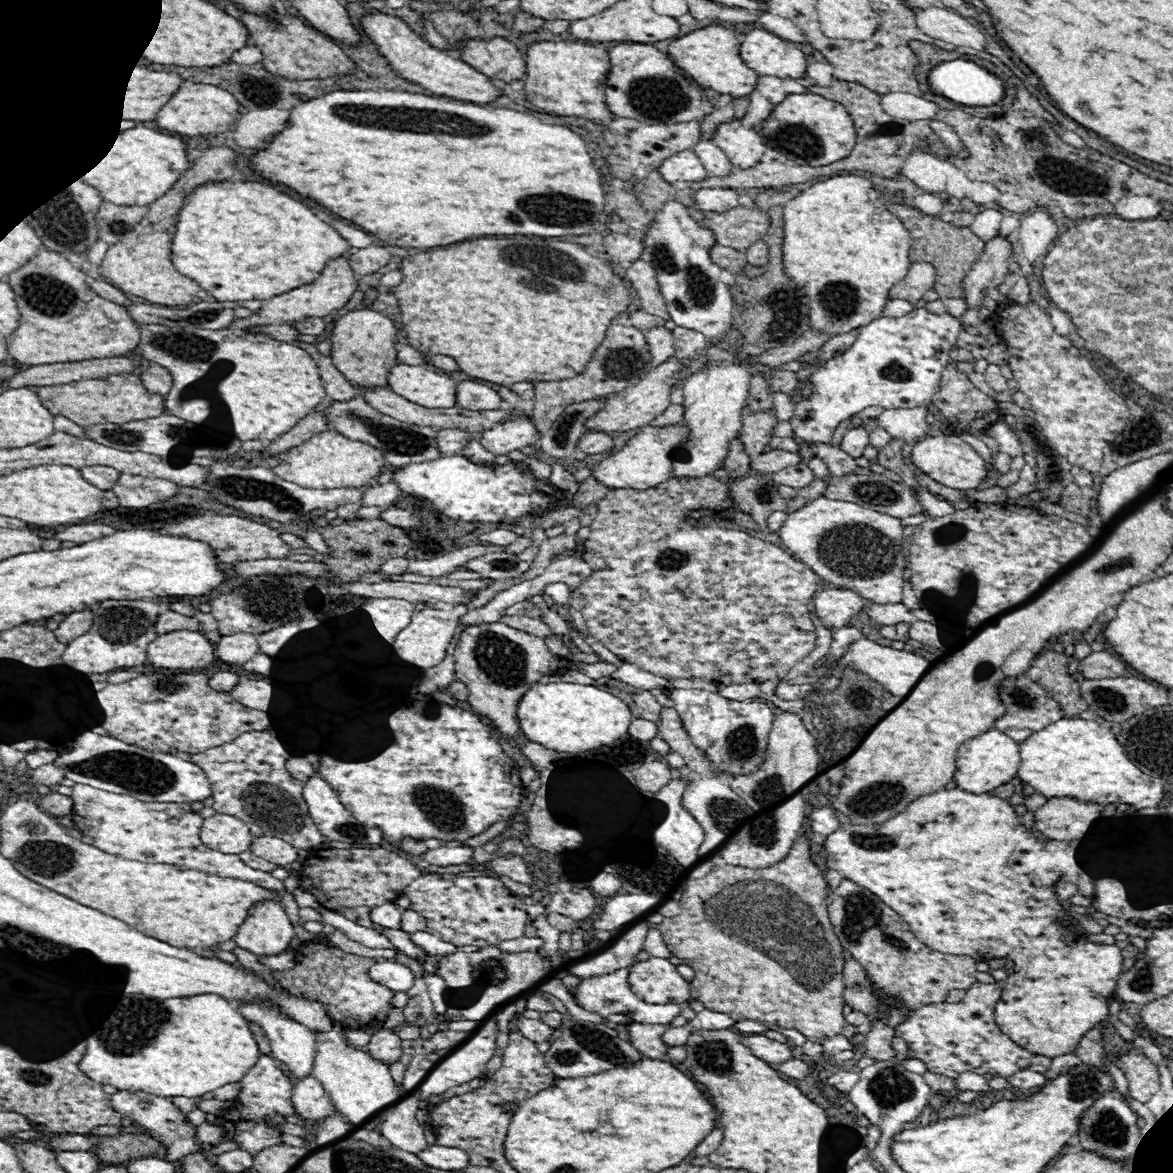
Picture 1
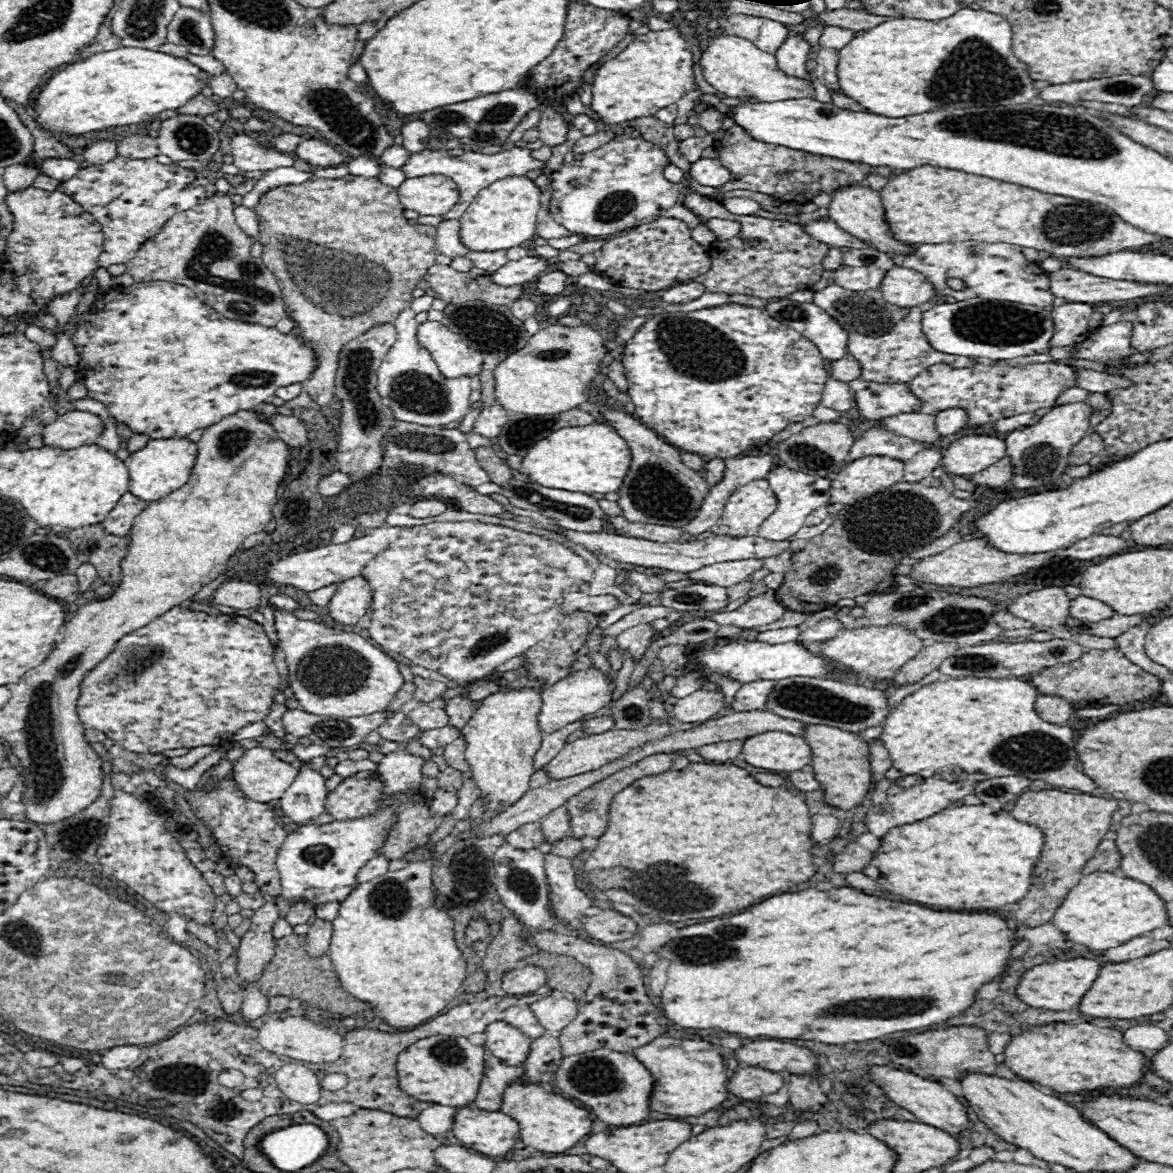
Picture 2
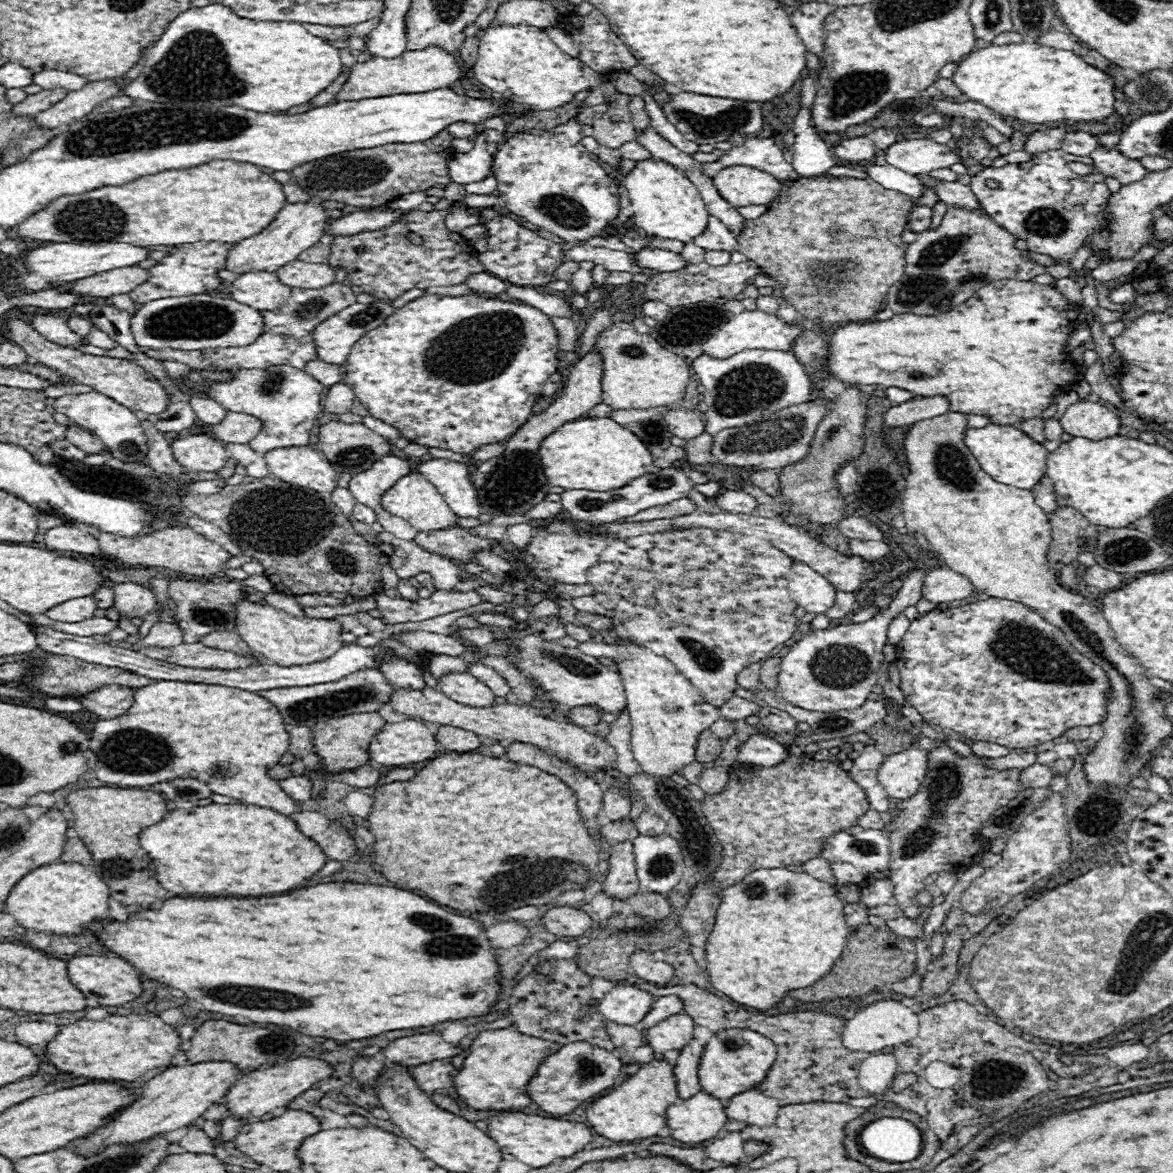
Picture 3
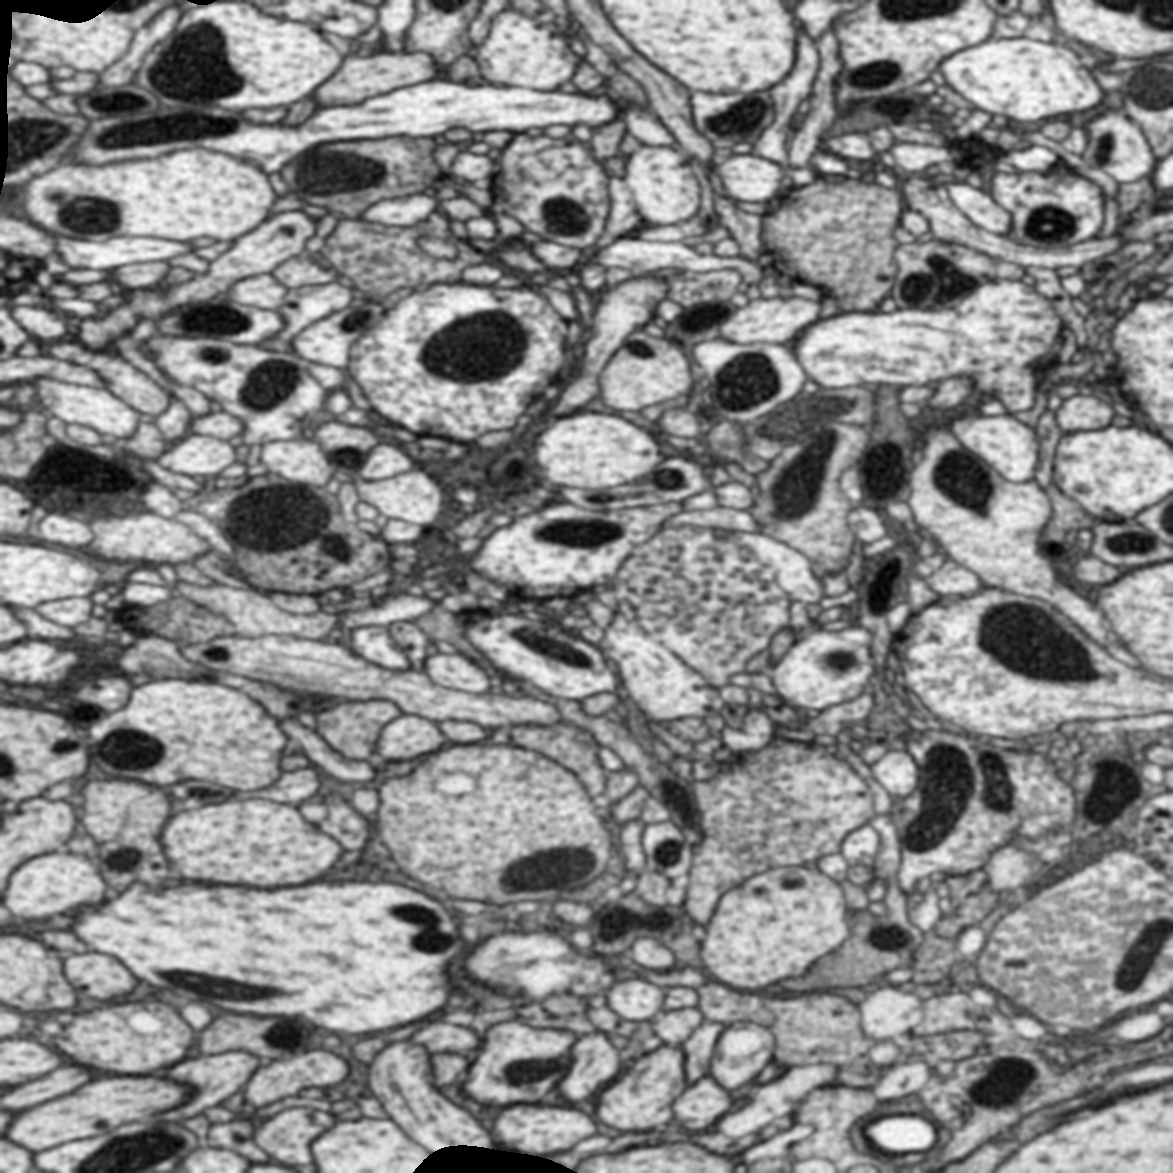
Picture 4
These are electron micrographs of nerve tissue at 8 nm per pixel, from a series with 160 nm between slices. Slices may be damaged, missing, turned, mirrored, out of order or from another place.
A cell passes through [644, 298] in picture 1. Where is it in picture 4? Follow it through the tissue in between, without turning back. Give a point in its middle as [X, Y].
[631, 845]

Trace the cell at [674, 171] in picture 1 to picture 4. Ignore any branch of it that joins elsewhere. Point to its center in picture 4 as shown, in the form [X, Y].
[636, 1000]

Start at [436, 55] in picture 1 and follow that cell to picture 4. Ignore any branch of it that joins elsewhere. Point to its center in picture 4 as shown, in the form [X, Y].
[439, 1038]

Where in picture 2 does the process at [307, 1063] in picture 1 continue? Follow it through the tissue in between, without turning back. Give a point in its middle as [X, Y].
[791, 55]

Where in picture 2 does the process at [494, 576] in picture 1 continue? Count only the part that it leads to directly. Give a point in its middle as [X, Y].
[701, 598]

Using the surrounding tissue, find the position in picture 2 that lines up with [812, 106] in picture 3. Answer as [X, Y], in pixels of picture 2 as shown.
[360, 106]

